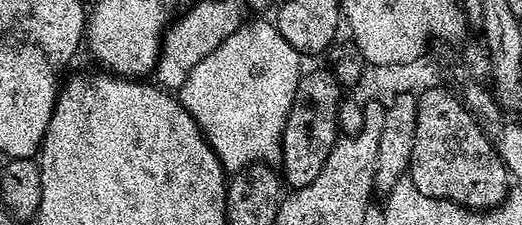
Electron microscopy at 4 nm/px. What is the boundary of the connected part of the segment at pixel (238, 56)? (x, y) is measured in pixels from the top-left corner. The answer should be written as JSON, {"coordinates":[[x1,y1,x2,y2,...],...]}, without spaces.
{"coordinates":[[250,18,213,53,209,53,203,61,195,65,183,81,179,90,181,104,199,125,205,140,219,157,226,172,238,171,252,163,280,164,284,125,303,76,301,62,301,52,287,45,287,41,279,33,276,22,269,20,268,23,265,19]]}

